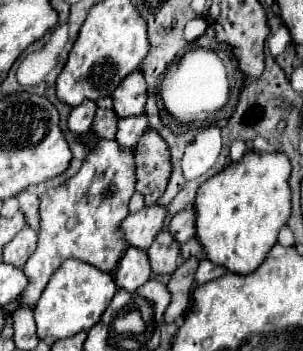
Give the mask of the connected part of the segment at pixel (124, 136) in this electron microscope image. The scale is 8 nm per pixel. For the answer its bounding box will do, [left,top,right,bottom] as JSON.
[116,116,148,150]

